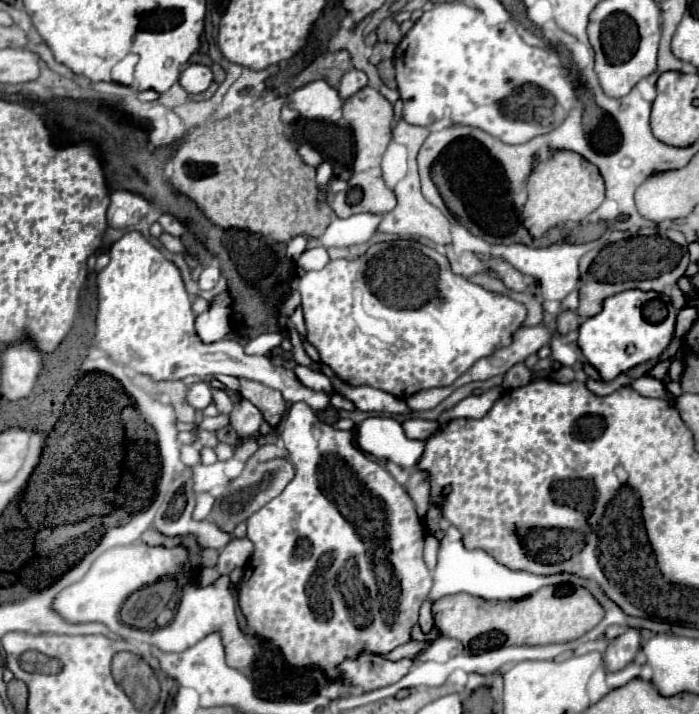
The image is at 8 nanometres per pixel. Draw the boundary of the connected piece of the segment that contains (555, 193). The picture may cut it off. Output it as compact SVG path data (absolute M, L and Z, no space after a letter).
M566 149L550 151L546 159L538 161L528 177L526 189L528 201L522 211L522 221L532 237L542 237L550 227L562 221L582 221L604 201L604 181L598 167Z

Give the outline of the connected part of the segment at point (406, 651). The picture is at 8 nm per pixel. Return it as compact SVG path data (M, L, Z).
M408 641L408 643L404 643L404 645L400 645L400 647L396 647L396 649L392 649L386 657L388 659L392 659L392 661L398 661L398 659L402 659L402 657L416 657L422 649L426 649L428 647L428 643L420 643L420 641Z

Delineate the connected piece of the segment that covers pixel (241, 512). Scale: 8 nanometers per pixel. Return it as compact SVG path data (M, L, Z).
M272 459L266 463L258 463L256 467L246 467L240 473L240 477L234 479L226 487L224 497L216 499L214 509L210 513L210 521L216 523L216 527L220 527L224 533L234 533L238 523L246 521L252 513L256 513L260 507L264 507L270 499L280 495L284 491L284 487L292 481L292 477L294 477L294 467L286 459Z

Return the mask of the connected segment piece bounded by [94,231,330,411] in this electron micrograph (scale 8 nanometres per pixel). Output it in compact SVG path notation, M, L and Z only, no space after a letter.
M138 231L126 233L110 247L110 263L98 273L98 317L94 343L114 361L132 367L136 373L150 375L152 381L176 381L190 375L206 379L216 373L224 373L254 379L278 389L290 403L304 401L316 411L330 407L330 393L308 389L298 381L294 371L274 367L266 355L246 355L244 347L230 339L202 343L194 331L192 299L184 289L178 267L164 259L164 255Z

